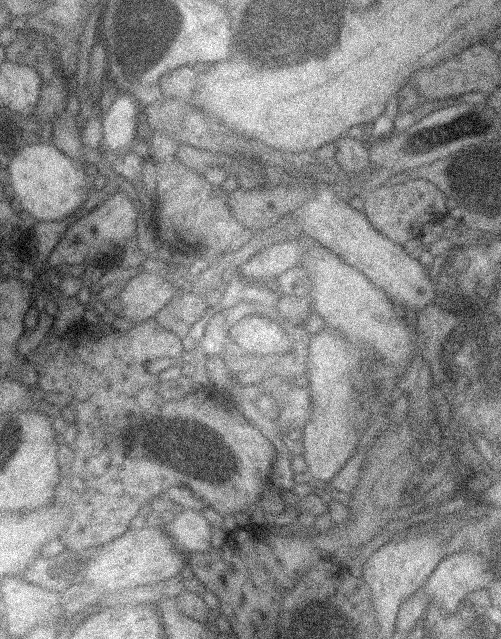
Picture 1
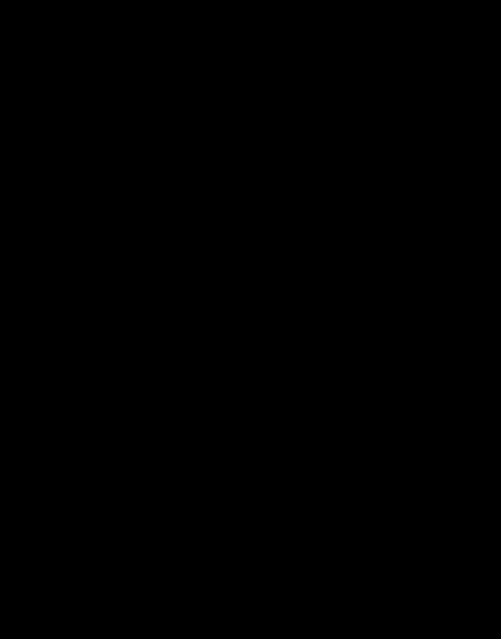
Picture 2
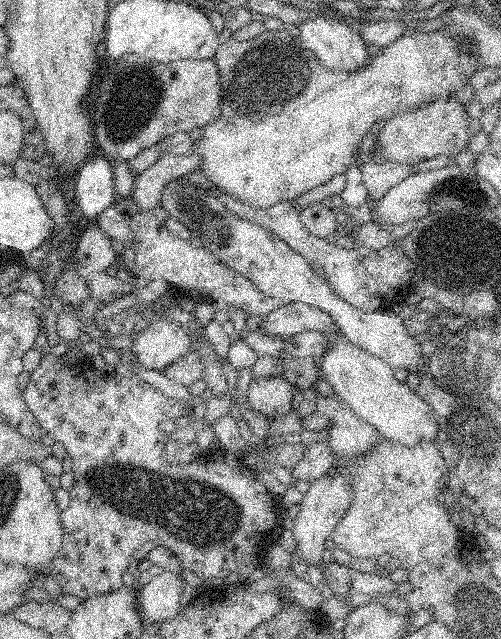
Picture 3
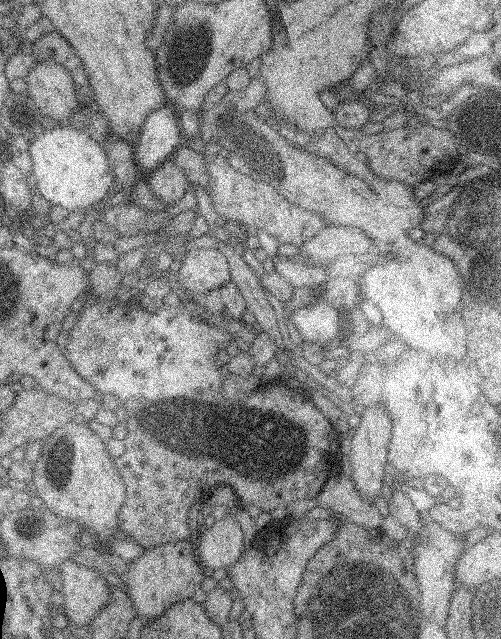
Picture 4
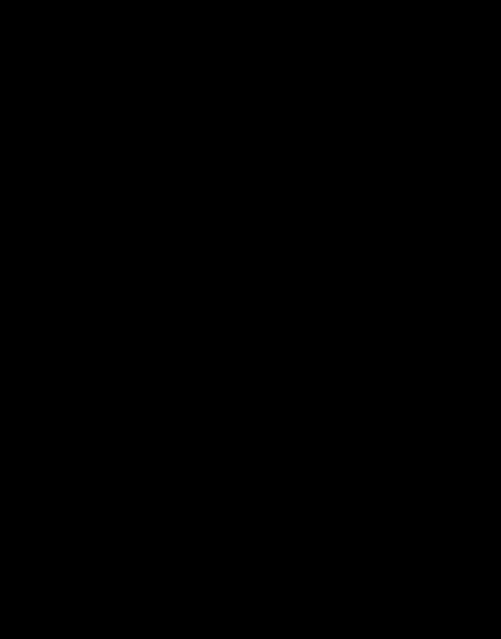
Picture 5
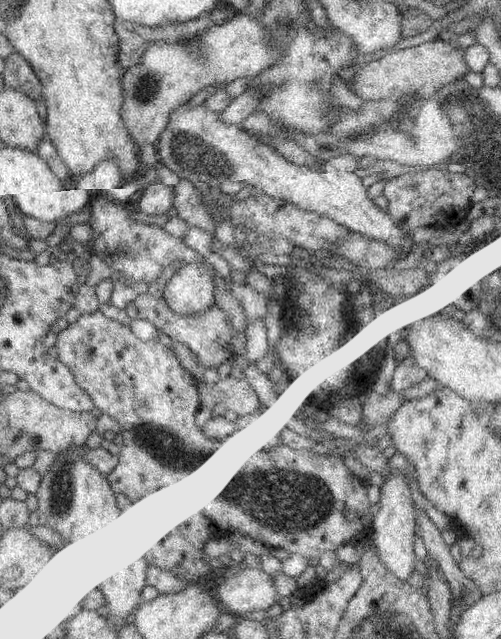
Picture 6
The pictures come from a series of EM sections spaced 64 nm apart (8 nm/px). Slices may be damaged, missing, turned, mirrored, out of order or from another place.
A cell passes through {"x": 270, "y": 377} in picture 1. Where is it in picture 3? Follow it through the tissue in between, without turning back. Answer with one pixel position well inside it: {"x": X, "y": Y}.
{"x": 394, "y": 511}

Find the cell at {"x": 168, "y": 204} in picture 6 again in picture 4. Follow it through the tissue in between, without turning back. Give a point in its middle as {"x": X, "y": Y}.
{"x": 166, "y": 180}

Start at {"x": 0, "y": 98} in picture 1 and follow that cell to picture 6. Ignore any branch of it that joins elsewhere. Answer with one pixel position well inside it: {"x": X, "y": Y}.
{"x": 17, "y": 120}

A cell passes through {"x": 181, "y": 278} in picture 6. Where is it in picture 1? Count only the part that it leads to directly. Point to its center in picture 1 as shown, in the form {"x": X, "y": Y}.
{"x": 141, "y": 298}

